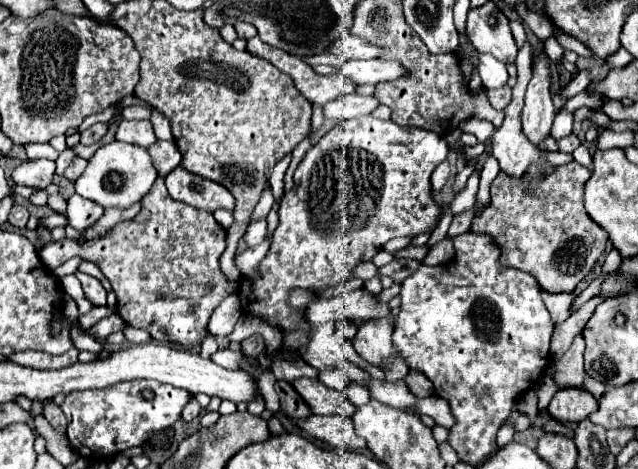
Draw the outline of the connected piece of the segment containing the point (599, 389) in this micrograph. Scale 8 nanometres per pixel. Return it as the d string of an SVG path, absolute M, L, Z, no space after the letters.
M586 376L584 379L585 387L596 397L596 399L600 399L600 397L606 391L606 385L604 383L600 383L600 381L596 381L596 379L592 379L590 376Z

